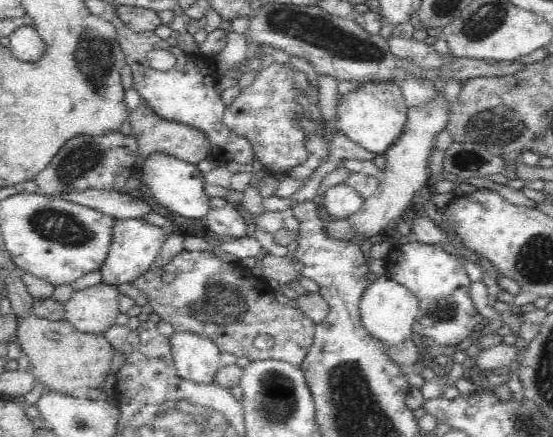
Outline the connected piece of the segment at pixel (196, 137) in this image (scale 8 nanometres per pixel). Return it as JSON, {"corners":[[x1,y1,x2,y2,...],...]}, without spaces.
{"corners":[[142,101,132,112,131,117,132,132,134,139,138,143,138,158,146,160,149,155,156,153,166,153,187,163,197,165,215,153,214,146,208,142,208,136,196,128,192,128,184,123,176,123,154,113,154,110]]}

